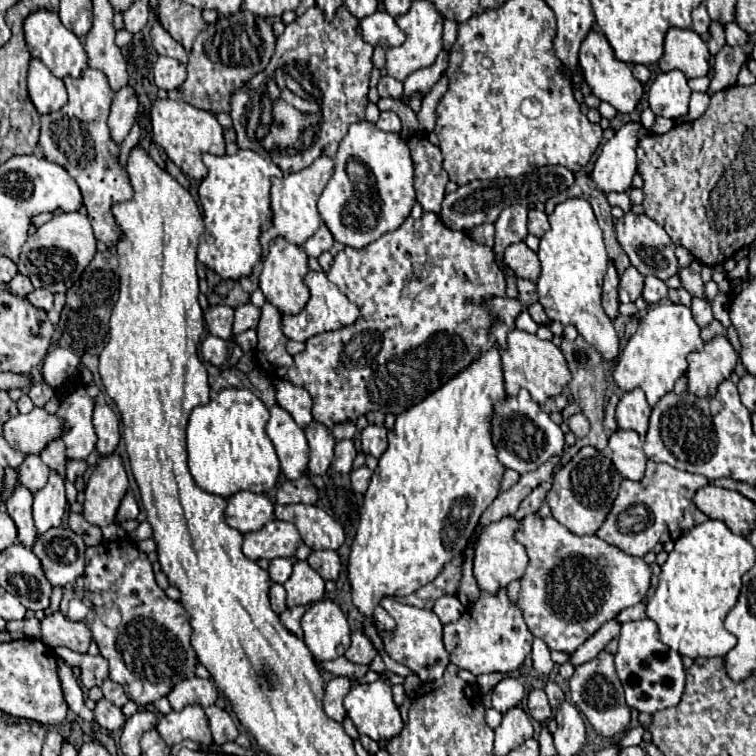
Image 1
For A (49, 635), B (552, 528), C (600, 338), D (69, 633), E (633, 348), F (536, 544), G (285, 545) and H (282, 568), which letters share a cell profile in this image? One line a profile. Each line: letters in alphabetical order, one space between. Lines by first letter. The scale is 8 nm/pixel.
A D
B F
C
E
G
H

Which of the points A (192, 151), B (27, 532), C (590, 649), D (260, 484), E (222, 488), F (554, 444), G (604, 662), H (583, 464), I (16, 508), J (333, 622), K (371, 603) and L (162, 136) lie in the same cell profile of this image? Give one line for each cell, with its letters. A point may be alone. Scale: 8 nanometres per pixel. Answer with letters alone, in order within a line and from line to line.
A L
B I
C
D E
F
G
H
J
K

